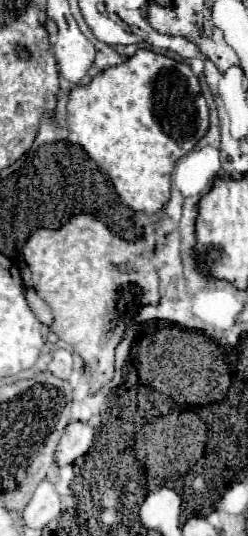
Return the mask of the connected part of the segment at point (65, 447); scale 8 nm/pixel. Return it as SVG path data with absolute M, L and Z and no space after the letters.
M79 421L69 423L57 445L55 463L59 467L63 467L63 465L71 465L79 457L83 457L89 451L89 447L93 445L93 435L95 435L95 431L89 425L79 423Z

